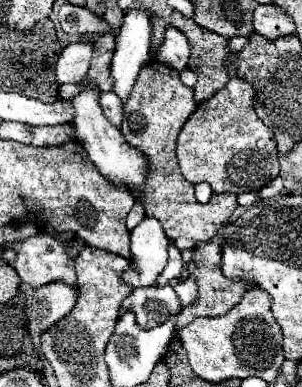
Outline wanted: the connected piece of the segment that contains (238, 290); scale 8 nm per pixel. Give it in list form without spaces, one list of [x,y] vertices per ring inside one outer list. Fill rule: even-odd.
[[[207,242],[205,246],[195,248],[193,262],[197,264],[193,276],[197,278],[199,296],[197,296],[197,300],[195,300],[191,306],[187,306],[187,308],[183,308],[183,310],[179,312],[173,335],[173,338],[176,340],[178,339],[180,330],[183,330],[189,322],[193,322],[197,316],[221,316],[221,314],[229,312],[229,310],[243,298],[243,294],[245,294],[247,288],[249,288],[247,282],[233,282],[233,278],[229,280],[229,278],[225,278],[225,276],[221,274],[221,246],[217,246],[217,244],[213,244],[213,242]]]

